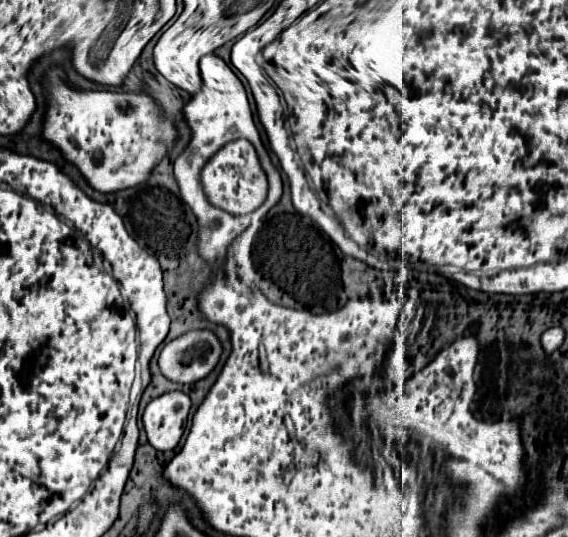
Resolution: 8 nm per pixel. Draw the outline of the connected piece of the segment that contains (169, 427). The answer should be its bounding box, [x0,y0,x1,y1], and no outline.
[144,391,190,451]

